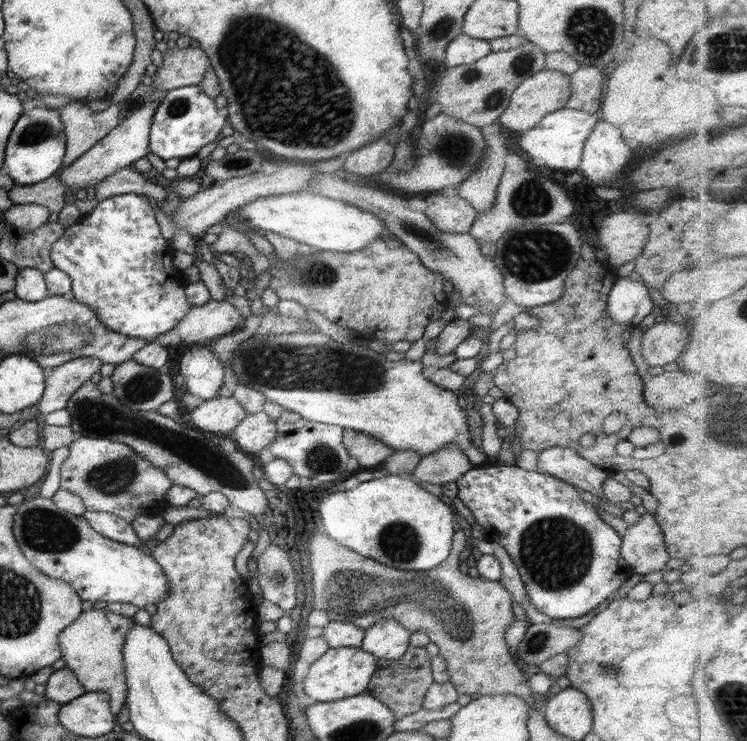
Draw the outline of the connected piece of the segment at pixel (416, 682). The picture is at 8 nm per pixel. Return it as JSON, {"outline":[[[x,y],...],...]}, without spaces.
{"outline":[[[409,647],[407,649],[397,660],[383,661],[376,659],[377,668],[375,668],[375,672],[373,672],[373,676],[369,679],[369,684],[364,690],[364,694],[371,695],[391,710],[396,720],[421,709],[423,696],[433,682],[430,658],[427,657],[425,647]]]}

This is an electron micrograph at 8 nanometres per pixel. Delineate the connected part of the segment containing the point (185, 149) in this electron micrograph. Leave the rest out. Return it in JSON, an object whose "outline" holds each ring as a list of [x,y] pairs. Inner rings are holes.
{"outline":[[[198,85],[167,90],[151,115],[148,152],[164,161],[169,158],[195,157],[201,146],[215,140],[226,123],[225,113],[216,108],[213,99],[203,94]]]}

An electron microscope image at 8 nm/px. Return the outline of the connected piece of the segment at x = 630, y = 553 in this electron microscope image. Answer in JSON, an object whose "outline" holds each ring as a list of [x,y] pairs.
{"outline":[[[645,512],[637,523],[627,526],[620,539],[621,558],[633,573],[645,575],[672,568],[662,530],[651,513]]]}

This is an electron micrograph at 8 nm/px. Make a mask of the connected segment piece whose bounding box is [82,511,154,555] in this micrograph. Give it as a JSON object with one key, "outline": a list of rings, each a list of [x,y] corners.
{"outline":[[[85,511],[82,518],[97,534],[101,534],[101,536],[111,539],[113,542],[134,546],[148,555],[153,551],[154,546],[147,547],[144,545],[137,538],[130,524],[124,522],[121,518],[98,511]]]}

